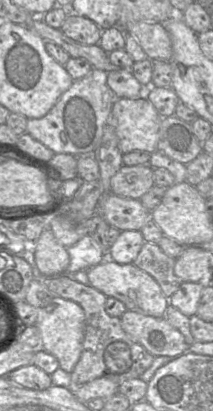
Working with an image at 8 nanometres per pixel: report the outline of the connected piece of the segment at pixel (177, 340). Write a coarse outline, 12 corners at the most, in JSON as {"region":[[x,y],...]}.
{"region":[[126,310],[125,333],[153,356],[188,352],[163,317]]}

